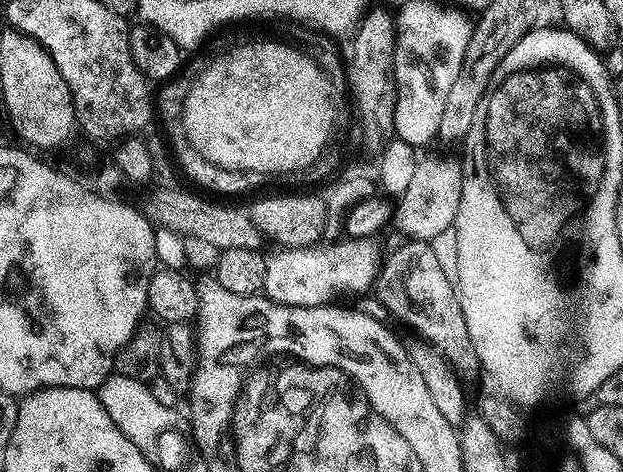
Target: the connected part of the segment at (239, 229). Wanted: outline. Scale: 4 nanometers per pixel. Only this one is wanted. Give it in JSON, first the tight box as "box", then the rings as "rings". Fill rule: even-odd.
{"box":[143,189,262,251],"rings":[[[157,189],[146,199],[143,213],[154,226],[162,225],[161,229],[166,234],[176,234],[178,238],[194,237],[212,243],[218,251],[231,247],[262,248],[262,235],[254,227],[244,208],[236,209],[233,205],[220,205],[220,200],[210,199],[205,195],[199,196],[203,197],[196,197],[185,189]]]}

